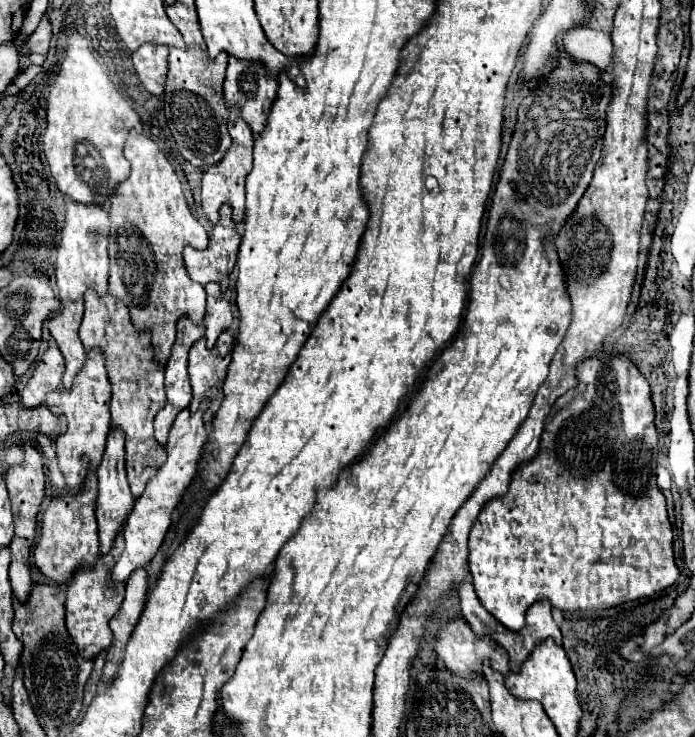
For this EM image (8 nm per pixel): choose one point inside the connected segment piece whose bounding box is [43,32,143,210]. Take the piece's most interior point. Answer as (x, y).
(87, 119)

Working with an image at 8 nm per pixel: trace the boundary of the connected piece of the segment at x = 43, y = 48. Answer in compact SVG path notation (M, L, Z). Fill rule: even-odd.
M45 14L37 26L37 30L29 36L29 48L33 52L39 52L39 54L47 54L49 50L49 42L51 42L51 22L49 22L49 16Z

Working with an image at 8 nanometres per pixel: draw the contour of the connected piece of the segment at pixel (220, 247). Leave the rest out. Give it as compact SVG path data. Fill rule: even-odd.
M223 208L219 222L213 226L209 234L209 246L205 250L183 250L183 262L189 272L189 278L193 278L193 282L199 282L201 286L217 282L225 290L229 284L229 274L235 266L239 240L241 238L237 224Z

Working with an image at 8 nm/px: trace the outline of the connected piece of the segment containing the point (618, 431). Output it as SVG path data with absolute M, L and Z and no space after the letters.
M609 354L603 360L593 356L581 362L577 366L577 382L581 384L581 390L575 388L575 396L569 400L569 404L561 408L559 412L555 412L545 422L545 430L541 434L537 456L515 468L515 472L511 474L511 484L509 484L507 494L489 500L481 508L475 524L471 526L471 534L469 534L469 572L473 578L475 592L481 604L485 606L485 610L491 612L503 626L515 632L523 628L527 608L539 598L549 598L549 602L559 610L599 612L599 610L613 608L629 600L653 596L655 592L665 590L679 578L679 568L675 566L675 554L673 554L673 530L671 530L671 522L667 516L665 496L657 488L657 482L655 482L659 436L655 428L655 406L651 402L651 388L647 380L625 354Z

